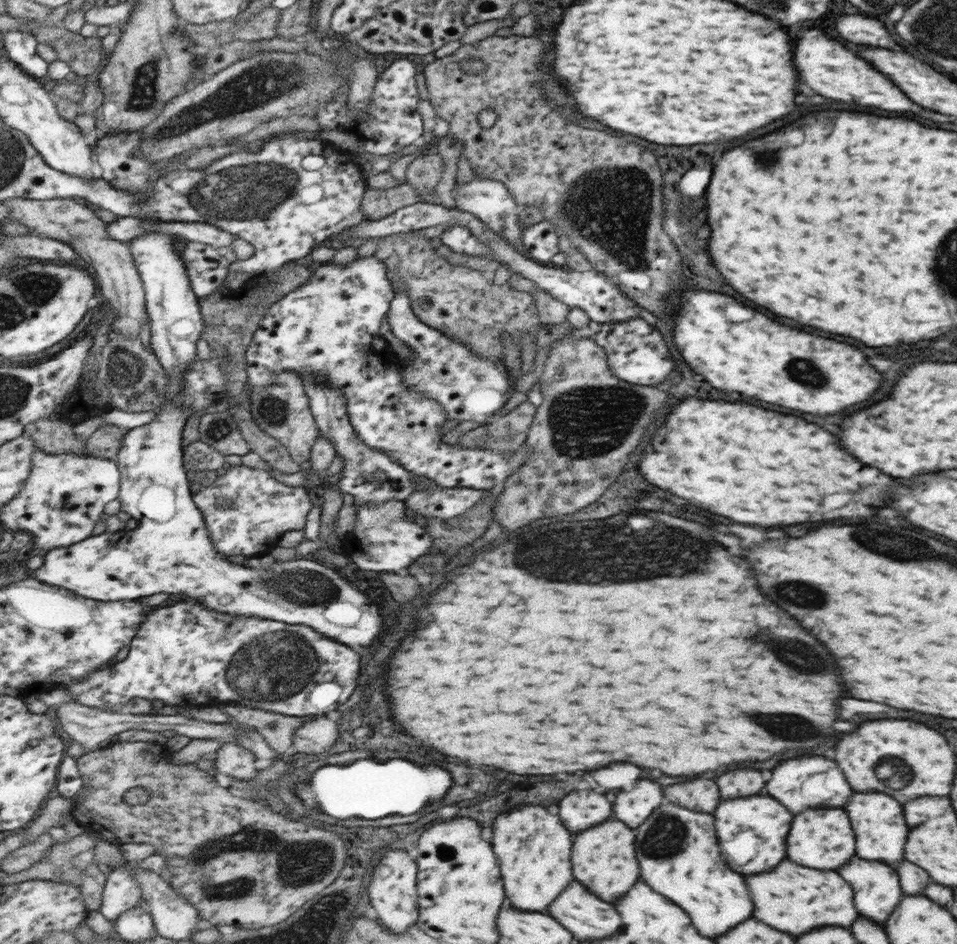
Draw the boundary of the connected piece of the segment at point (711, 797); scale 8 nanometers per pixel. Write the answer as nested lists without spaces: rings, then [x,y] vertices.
[[[692,780],[684,784],[674,784],[666,788],[666,798],[674,804],[682,804],[682,808],[690,808],[694,812],[714,812],[720,804],[718,786],[712,780]]]

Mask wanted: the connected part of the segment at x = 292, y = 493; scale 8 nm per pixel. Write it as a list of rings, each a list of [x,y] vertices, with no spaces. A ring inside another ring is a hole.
[[[234,465],[212,485],[203,487],[195,495],[195,500],[202,512],[205,512],[212,540],[222,554],[258,557],[267,555],[279,546],[287,532],[305,531],[316,507],[312,502],[313,495],[312,489],[284,484],[266,469]],[[221,496],[231,500],[229,508],[218,506]]]

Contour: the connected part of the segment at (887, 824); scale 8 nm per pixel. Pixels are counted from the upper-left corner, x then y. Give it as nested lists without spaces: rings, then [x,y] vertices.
[[[880,792],[858,794],[854,796],[854,804],[846,808],[850,816],[854,816],[854,828],[858,828],[858,856],[864,860],[882,860],[884,864],[900,864],[904,860],[904,844],[910,834],[906,826],[902,806]]]

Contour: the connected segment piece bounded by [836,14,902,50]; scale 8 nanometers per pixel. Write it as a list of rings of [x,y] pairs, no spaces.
[[[838,16],[836,20],[838,32],[856,44],[868,44],[874,48],[886,48],[886,50],[902,50],[898,42],[890,36],[888,30],[882,22],[864,18],[864,16]]]

